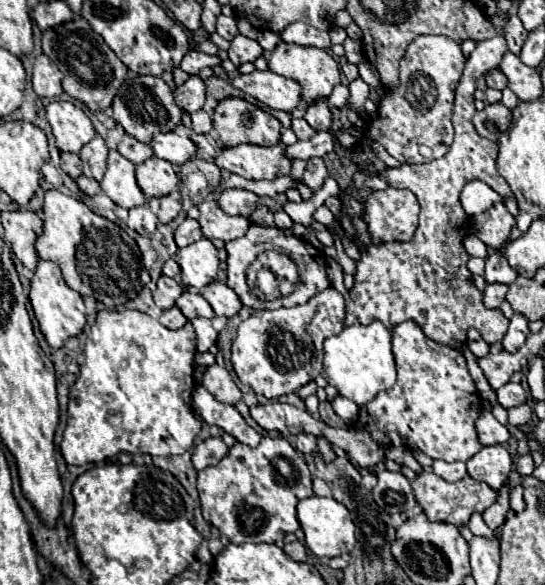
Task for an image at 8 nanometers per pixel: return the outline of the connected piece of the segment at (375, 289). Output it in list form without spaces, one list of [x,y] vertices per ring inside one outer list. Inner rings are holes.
[[[496,34],[490,40],[478,42],[474,52],[468,56],[462,78],[456,86],[452,116],[456,136],[444,158],[426,164],[400,164],[396,168],[384,168],[382,172],[374,172],[370,164],[362,164],[360,172],[366,176],[380,176],[392,188],[406,188],[416,194],[420,202],[420,224],[408,242],[374,242],[366,230],[364,214],[350,218],[342,210],[340,224],[344,236],[360,250],[360,260],[356,260],[354,288],[350,290],[346,310],[354,314],[360,324],[380,320],[388,330],[392,330],[400,322],[412,320],[420,326],[426,338],[440,344],[464,342],[470,328],[476,328],[488,344],[498,342],[506,334],[508,318],[502,314],[502,310],[488,310],[482,304],[482,292],[474,286],[472,272],[466,268],[470,254],[466,252],[462,240],[466,234],[472,234],[472,218],[460,204],[460,192],[470,180],[486,182],[500,196],[512,198],[510,186],[506,186],[506,180],[498,174],[496,168],[498,146],[482,138],[472,124],[472,116],[476,112],[476,78],[498,68],[498,62],[506,50],[506,40],[502,34]],[[360,244],[366,248],[362,250]]]

